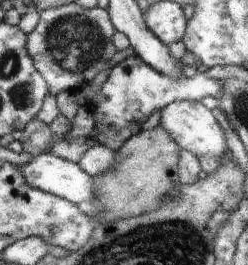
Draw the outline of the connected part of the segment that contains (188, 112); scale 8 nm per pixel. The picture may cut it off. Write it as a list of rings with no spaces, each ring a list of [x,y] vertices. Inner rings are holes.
[[[180,100],[169,103],[160,110],[160,125],[182,150],[191,151],[198,159],[210,156],[220,159],[227,150],[222,126],[215,118],[213,111],[206,108],[200,101]]]

